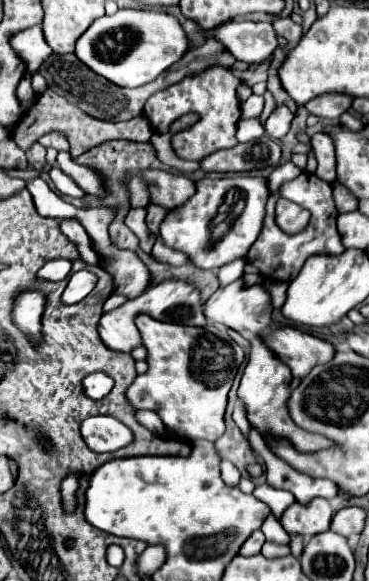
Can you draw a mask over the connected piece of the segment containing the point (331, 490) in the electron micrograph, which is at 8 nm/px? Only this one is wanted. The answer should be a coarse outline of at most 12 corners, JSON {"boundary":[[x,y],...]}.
{"boundary":[[252,425],[248,439],[263,457],[267,485],[309,505],[337,497],[333,481],[309,477],[275,457]]}

